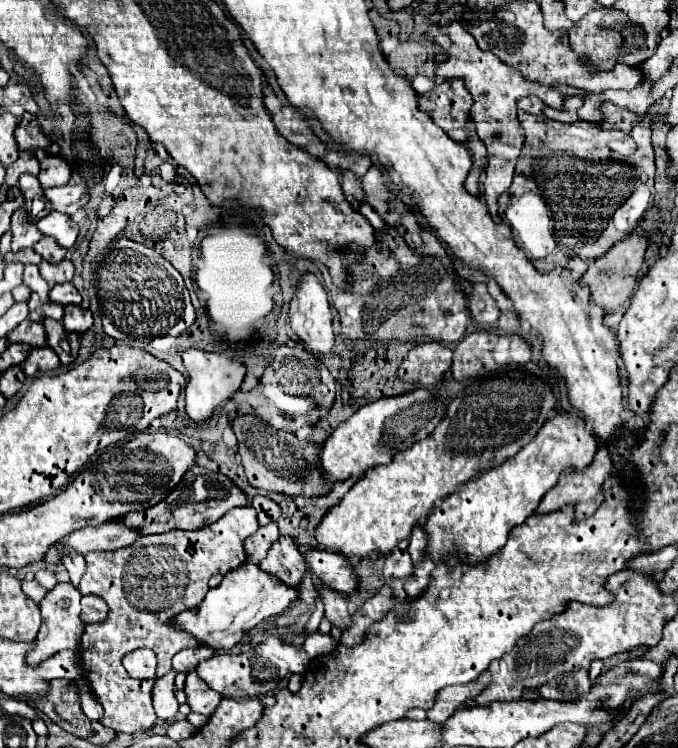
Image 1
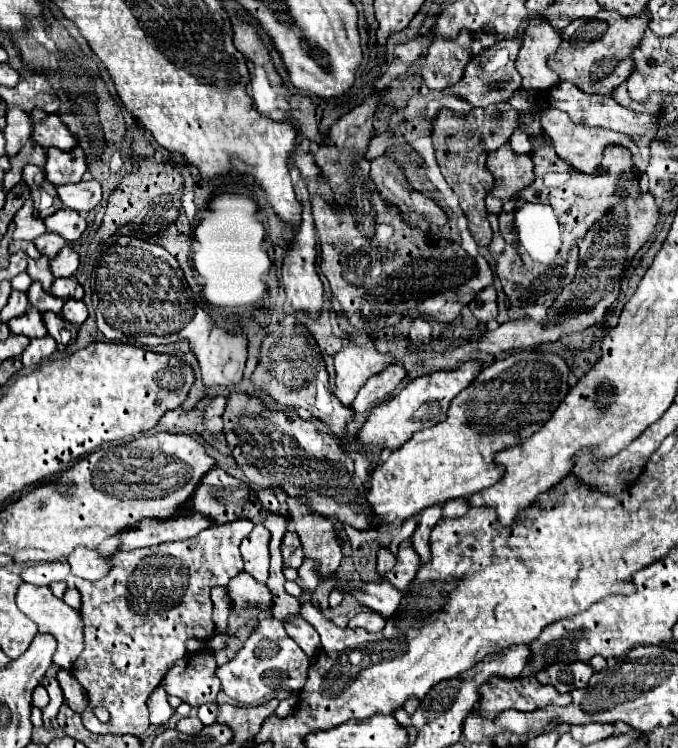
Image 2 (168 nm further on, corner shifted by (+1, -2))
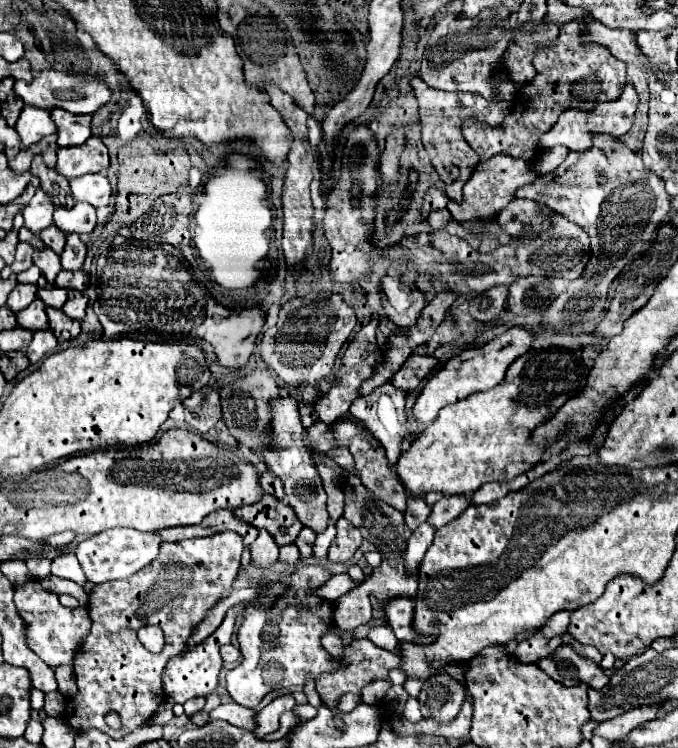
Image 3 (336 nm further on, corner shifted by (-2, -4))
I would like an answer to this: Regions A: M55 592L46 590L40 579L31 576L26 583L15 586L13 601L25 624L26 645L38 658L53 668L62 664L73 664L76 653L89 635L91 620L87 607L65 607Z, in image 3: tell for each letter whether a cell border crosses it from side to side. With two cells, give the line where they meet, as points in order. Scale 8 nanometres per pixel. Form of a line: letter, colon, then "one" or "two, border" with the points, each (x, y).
A: one

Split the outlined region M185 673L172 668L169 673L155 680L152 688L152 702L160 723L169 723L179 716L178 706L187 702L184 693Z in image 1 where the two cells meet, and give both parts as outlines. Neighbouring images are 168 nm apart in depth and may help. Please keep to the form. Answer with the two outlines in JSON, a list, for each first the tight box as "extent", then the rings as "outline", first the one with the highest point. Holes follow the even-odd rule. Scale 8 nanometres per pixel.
[{"extent":[152,668,179,723],"outline":[[[172,668],[169,673],[155,680],[152,688],[152,702],[160,723],[169,723],[179,716],[179,702],[175,695],[175,676],[177,671]]]},{"extent":[175,672,187,705],"outline":[[[177,672],[177,675],[175,676],[175,695],[177,701],[179,702],[179,705],[182,705],[187,702],[186,700],[186,695],[184,693],[184,684],[186,684],[185,679],[186,679],[185,673],[182,672]]]}]

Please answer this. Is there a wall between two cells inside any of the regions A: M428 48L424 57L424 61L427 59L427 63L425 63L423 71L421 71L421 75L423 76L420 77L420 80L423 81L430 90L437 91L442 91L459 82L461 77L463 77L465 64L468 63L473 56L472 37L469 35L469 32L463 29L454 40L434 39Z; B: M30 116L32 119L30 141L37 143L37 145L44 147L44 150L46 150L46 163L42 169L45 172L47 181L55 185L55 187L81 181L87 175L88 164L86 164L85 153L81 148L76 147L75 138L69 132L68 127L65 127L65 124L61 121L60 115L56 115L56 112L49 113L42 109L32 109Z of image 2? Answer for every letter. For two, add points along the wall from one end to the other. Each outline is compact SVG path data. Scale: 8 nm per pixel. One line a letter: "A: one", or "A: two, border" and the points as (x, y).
A: one
B: two, border (75, 145), (71, 150), (60, 150), (54, 146), (46, 150)

